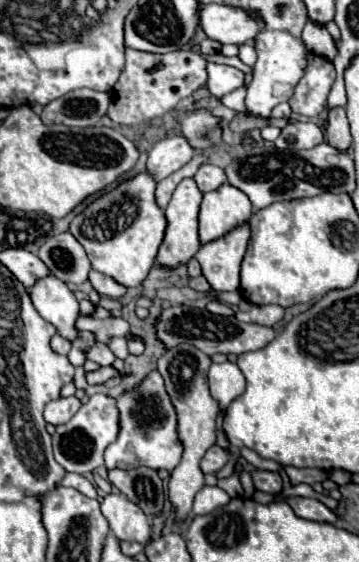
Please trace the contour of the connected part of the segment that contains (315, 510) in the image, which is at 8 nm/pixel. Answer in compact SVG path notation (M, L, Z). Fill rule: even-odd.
M293 497L293 499L287 499L287 503L291 505L291 509L295 511L297 517L311 519L311 521L325 521L325 523L335 523L337 521L337 515L317 499Z

